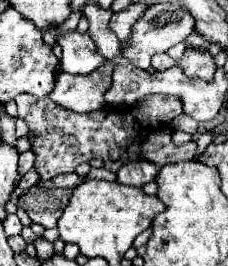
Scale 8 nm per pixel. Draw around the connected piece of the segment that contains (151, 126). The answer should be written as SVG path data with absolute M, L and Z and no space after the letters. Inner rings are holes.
M22 93L16 97L18 117L24 119L30 127L28 139L32 143L32 151L36 155L34 169L40 175L40 181L48 181L56 175L74 171L80 163L88 163L92 159L102 161L120 161L132 163L142 161L140 147L148 133L158 131L168 125L182 113L180 97L164 97L152 95L144 101L138 101L134 107L110 107L92 113L68 113L68 109L60 109L60 105L52 101L42 101L32 97L30 93Z

